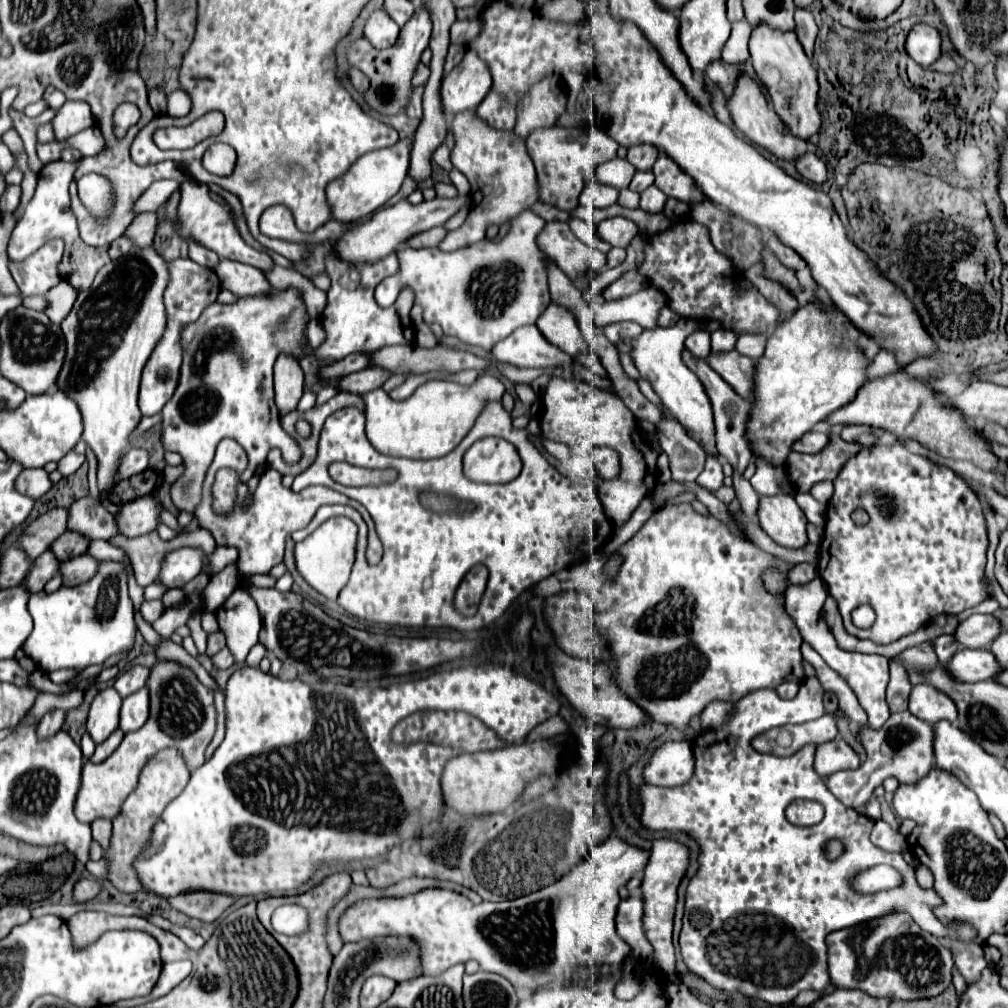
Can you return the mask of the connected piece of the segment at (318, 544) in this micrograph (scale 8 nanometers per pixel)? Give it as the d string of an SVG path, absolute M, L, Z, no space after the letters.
M332 517L324 521L310 537L296 543L296 565L302 577L324 597L336 599L342 587L350 577L354 563L354 545L356 545L356 525L348 517Z

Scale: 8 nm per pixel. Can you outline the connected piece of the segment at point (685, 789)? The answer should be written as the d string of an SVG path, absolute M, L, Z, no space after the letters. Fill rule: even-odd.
M806 677L800 685L800 693L792 701L780 699L774 689L754 691L734 703L732 713L728 713L724 725L694 739L694 775L688 783L678 787L658 787L642 783L638 787L642 827L646 827L648 831L686 833L688 837L692 837L692 827L698 827L698 871L690 879L686 889L684 925L680 935L680 951L684 963L692 973L702 975L702 979L718 989L736 991L744 997L756 997L770 1005L790 1005L800 991L822 991L824 985L828 985L828 947L824 943L824 937L836 929L884 917L892 911L908 911L924 931L936 935L940 941L944 941L946 937L972 939L976 935L968 925L944 927L932 913L932 907L942 903L936 891L924 891L918 887L914 869L904 861L900 853L890 853L872 845L870 831L874 821L866 815L856 813L854 809L846 809L844 805L840 805L840 801L824 785L824 779L814 773L816 745L804 745L792 757L774 757L754 751L752 739L760 733L778 725L806 723L822 717L826 713L822 695L824 689L816 677ZM794 799L820 801L826 809L824 819L812 827L792 825L786 819L784 809ZM832 839L840 839L844 845L842 855L834 861L830 861L824 853L828 841ZM878 863L894 867L902 875L902 885L870 895L854 893L848 885L854 873L870 869Z

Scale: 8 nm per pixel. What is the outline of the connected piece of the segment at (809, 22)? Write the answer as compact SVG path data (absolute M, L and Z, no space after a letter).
M800 7L796 9L794 21L796 21L796 35L800 39L800 43L804 45L804 51L808 53L808 57L812 57L814 39L816 39L816 33L818 33L816 21L814 21L814 17L808 9L800 9Z

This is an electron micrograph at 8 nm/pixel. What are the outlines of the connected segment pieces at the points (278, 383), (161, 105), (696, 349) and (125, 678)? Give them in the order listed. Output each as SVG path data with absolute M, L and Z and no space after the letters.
M280 355L274 365L274 391L276 391L276 407L280 415L286 415L296 409L302 397L302 369L298 361Z
M150 91L150 107L154 109L154 113L166 113L166 93L162 91Z
M696 329L688 335L686 343L684 343L692 355L704 359L710 353L710 333L706 329Z
M134 665L130 669L126 669L124 673L120 673L114 681L114 687L116 691L122 695L122 697L128 697L132 695L134 691L142 689L146 685L146 679L148 679L148 667L144 665Z

